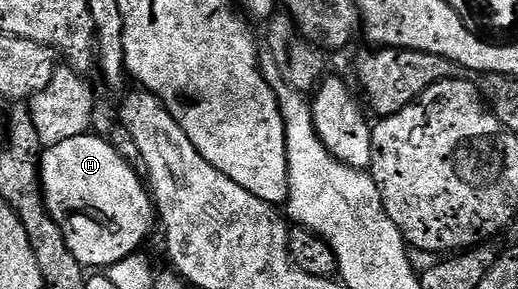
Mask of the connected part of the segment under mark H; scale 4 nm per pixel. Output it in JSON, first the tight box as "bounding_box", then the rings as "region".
{"bounding_box":[41,134,155,270],"region":[[[82,134],[79,137],[69,138],[67,141],[59,142],[58,145],[46,147],[41,154],[41,191],[45,194],[47,210],[51,214],[51,218],[55,218],[59,230],[63,230],[63,238],[67,242],[71,254],[75,254],[77,261],[89,270],[112,269],[120,260],[126,260],[127,257],[134,255],[134,253],[140,249],[137,247],[148,238],[149,231],[152,230],[153,224],[155,228],[155,205],[146,181],[138,176],[137,172],[126,162],[124,155],[122,155],[118,149],[116,152],[116,150],[104,140],[105,138],[99,134]]]}

